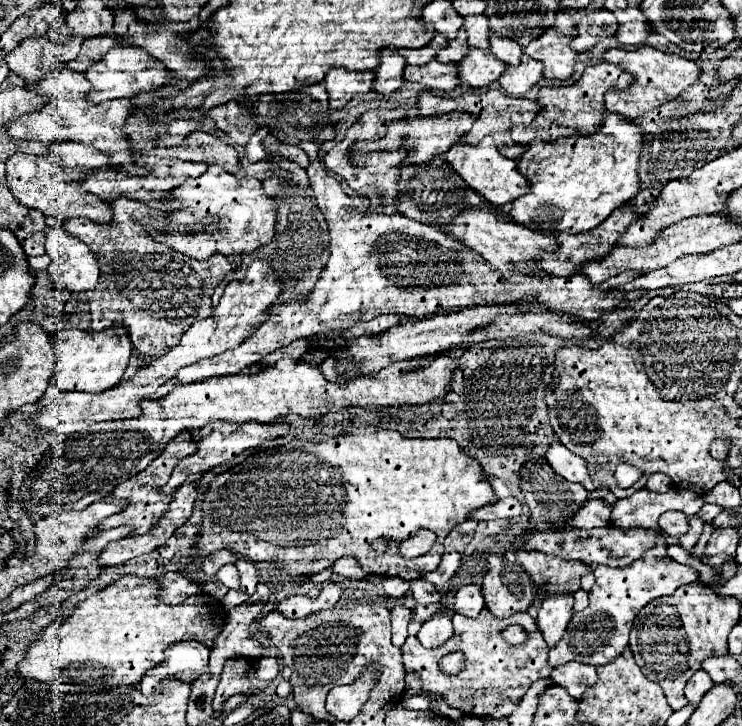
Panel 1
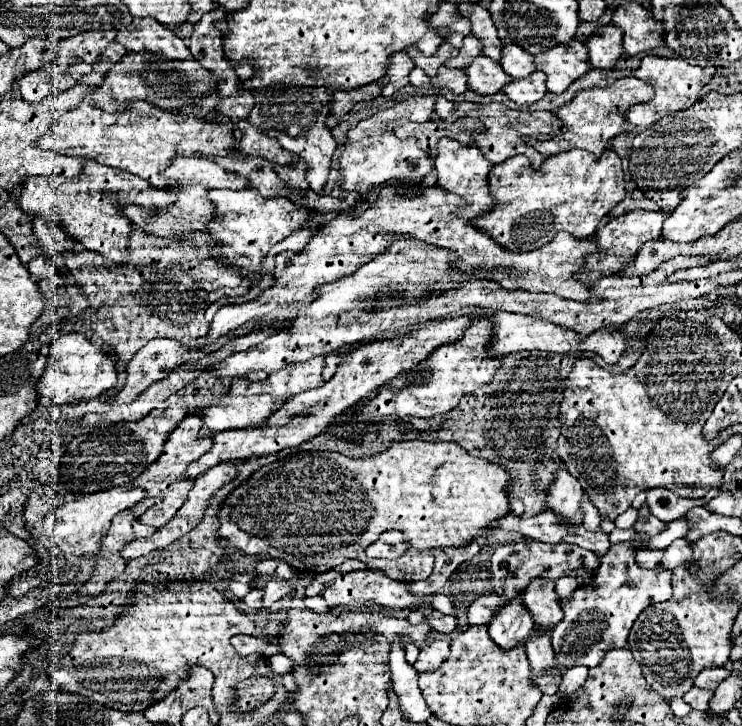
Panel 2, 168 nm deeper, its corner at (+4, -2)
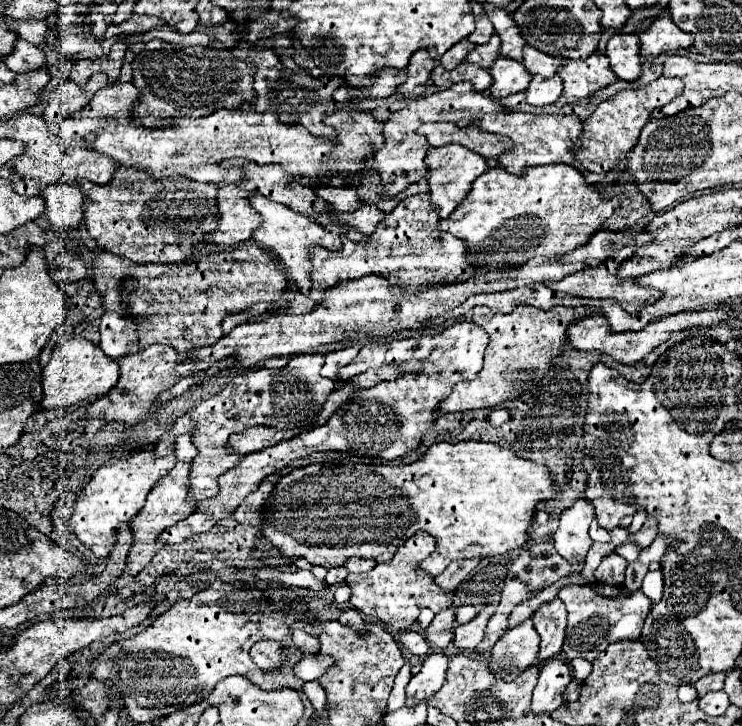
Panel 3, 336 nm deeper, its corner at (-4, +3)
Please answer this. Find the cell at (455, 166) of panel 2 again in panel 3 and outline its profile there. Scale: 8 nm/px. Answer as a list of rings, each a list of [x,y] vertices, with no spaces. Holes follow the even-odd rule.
[[[442,145],[442,147],[430,147],[426,157],[424,157],[426,169],[430,171],[428,185],[430,185],[430,197],[432,205],[438,209],[438,215],[442,219],[450,217],[450,213],[462,203],[462,199],[468,195],[470,185],[474,183],[476,177],[480,177],[484,171],[488,171],[488,161],[470,149],[462,145]]]

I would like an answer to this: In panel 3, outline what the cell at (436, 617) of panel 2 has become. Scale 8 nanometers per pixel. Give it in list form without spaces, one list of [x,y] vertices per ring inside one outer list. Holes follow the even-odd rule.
[[[486,605],[486,607],[482,609],[482,613],[480,613],[474,621],[470,621],[470,623],[466,623],[466,625],[458,625],[458,627],[454,629],[454,645],[456,645],[460,651],[474,651],[476,645],[484,639],[486,623],[488,623],[488,619],[494,615],[494,611],[496,611],[494,605]]]

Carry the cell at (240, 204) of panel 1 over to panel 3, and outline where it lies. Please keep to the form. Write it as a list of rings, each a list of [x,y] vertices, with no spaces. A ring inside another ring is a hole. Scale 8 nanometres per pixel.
[[[262,195],[250,197],[250,203],[262,215],[262,225],[260,225],[260,229],[254,231],[252,241],[258,243],[262,249],[266,249],[270,253],[276,253],[280,257],[276,261],[288,273],[308,273],[310,271],[310,251],[312,251],[312,247],[324,247],[324,249],[330,249],[330,251],[342,249],[340,235],[324,229],[322,225],[310,221],[308,217],[304,217],[304,215],[288,209],[286,205],[274,203],[274,201],[270,201],[270,199],[262,197]]]

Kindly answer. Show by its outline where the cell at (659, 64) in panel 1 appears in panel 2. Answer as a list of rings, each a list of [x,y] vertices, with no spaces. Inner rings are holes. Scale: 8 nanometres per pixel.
[[[644,56],[640,68],[632,70],[632,76],[646,80],[654,86],[654,98],[650,102],[644,104],[634,104],[630,106],[630,110],[626,110],[626,122],[638,126],[638,128],[646,128],[652,126],[654,122],[658,122],[660,118],[664,118],[670,112],[676,110],[686,110],[690,108],[696,100],[700,100],[700,90],[704,84],[710,82],[710,78],[714,76],[714,66],[692,66],[682,58],[660,58],[660,56]]]

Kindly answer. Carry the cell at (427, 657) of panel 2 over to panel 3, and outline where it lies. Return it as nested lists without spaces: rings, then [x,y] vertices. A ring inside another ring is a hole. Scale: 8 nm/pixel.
[[[430,653],[424,657],[422,671],[414,675],[406,687],[406,707],[414,707],[422,701],[430,701],[442,687],[448,669],[448,657],[442,653]]]

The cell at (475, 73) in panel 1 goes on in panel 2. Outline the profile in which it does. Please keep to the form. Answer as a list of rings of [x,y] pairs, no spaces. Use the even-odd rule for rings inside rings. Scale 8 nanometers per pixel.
[[[476,56],[474,62],[466,68],[468,88],[478,94],[496,94],[500,92],[512,78],[502,70],[500,62],[494,62],[486,56]]]

